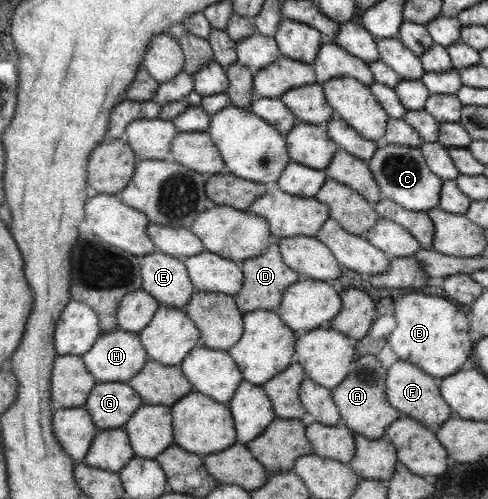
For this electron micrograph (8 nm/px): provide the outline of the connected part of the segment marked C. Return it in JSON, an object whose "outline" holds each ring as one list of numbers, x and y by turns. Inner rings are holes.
{"outline":[[379,143,374,154,370,157,368,165,369,172,373,175,374,181,379,188,380,199,393,200,409,211,427,211,438,206,443,180,430,172,419,148]]}

